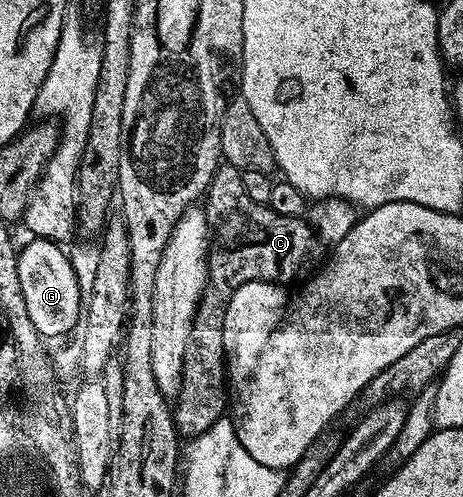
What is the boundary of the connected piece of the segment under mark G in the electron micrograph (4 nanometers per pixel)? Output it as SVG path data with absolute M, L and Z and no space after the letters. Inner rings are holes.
M30 240L17 255L20 285L27 300L28 316L46 340L62 338L65 334L73 335L84 318L84 296L82 300L78 274L69 256L62 250L65 249L57 242Z

